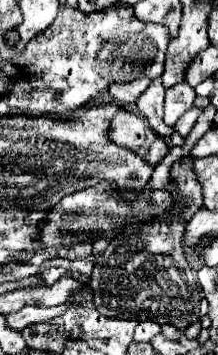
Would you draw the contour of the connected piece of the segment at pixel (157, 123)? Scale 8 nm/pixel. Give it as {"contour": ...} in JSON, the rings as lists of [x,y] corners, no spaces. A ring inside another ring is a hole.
{"contour":[[[159,79],[151,81],[151,85],[147,87],[147,93],[143,93],[141,99],[137,101],[137,109],[149,121],[151,129],[155,129],[161,137],[171,137],[173,127],[165,125],[165,121],[163,121],[163,95],[165,95],[165,89],[163,89],[161,81]]]}

